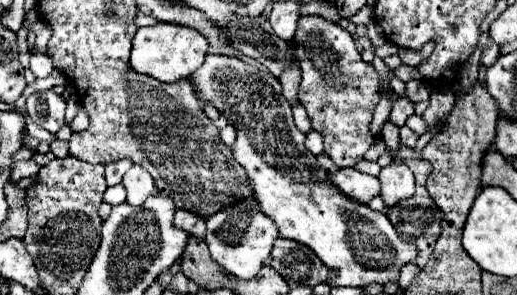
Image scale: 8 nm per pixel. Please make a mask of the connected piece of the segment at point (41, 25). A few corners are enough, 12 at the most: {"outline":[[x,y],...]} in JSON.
{"outline":[[39,19],[32,27],[35,45],[47,52],[50,26]]}

